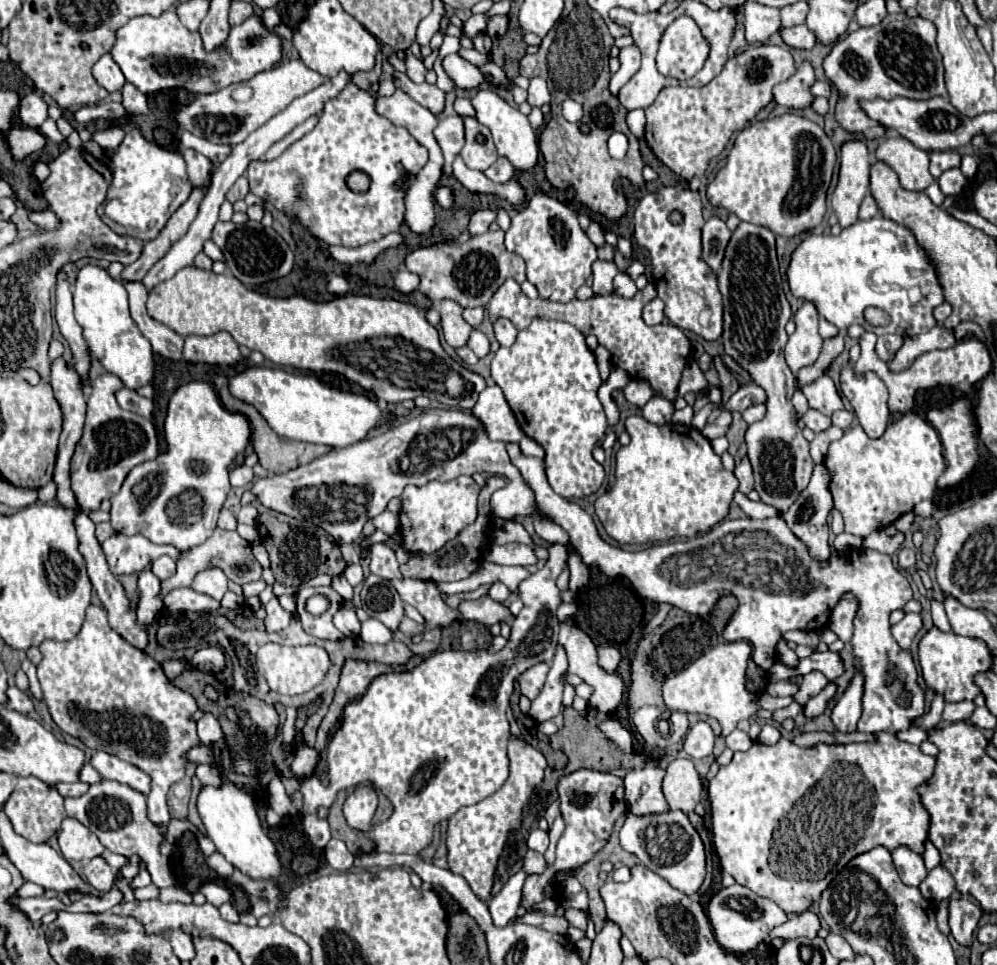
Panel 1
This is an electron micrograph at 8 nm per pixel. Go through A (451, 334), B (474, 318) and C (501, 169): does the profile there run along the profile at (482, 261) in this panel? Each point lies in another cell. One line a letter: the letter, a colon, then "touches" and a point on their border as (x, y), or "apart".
A: touches (453, 300)
B: touches (473, 307)
C: apart

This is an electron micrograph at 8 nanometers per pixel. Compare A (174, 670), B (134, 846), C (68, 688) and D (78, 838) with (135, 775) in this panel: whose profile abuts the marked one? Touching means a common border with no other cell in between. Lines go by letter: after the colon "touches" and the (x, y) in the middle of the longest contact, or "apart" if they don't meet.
A: apart
B: touches (126, 785)
C: touches (132, 765)
D: apart

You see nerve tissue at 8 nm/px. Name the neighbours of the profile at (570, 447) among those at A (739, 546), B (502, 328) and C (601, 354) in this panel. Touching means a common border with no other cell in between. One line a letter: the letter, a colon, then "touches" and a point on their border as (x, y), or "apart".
A: touches (552, 487)
B: touches (513, 343)
C: touches (597, 366)

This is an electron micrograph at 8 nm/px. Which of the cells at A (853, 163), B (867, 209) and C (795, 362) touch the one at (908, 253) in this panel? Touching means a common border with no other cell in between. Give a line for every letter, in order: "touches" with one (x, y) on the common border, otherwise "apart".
A: touches (850, 225)
B: touches (870, 218)
C: touches (814, 305)

